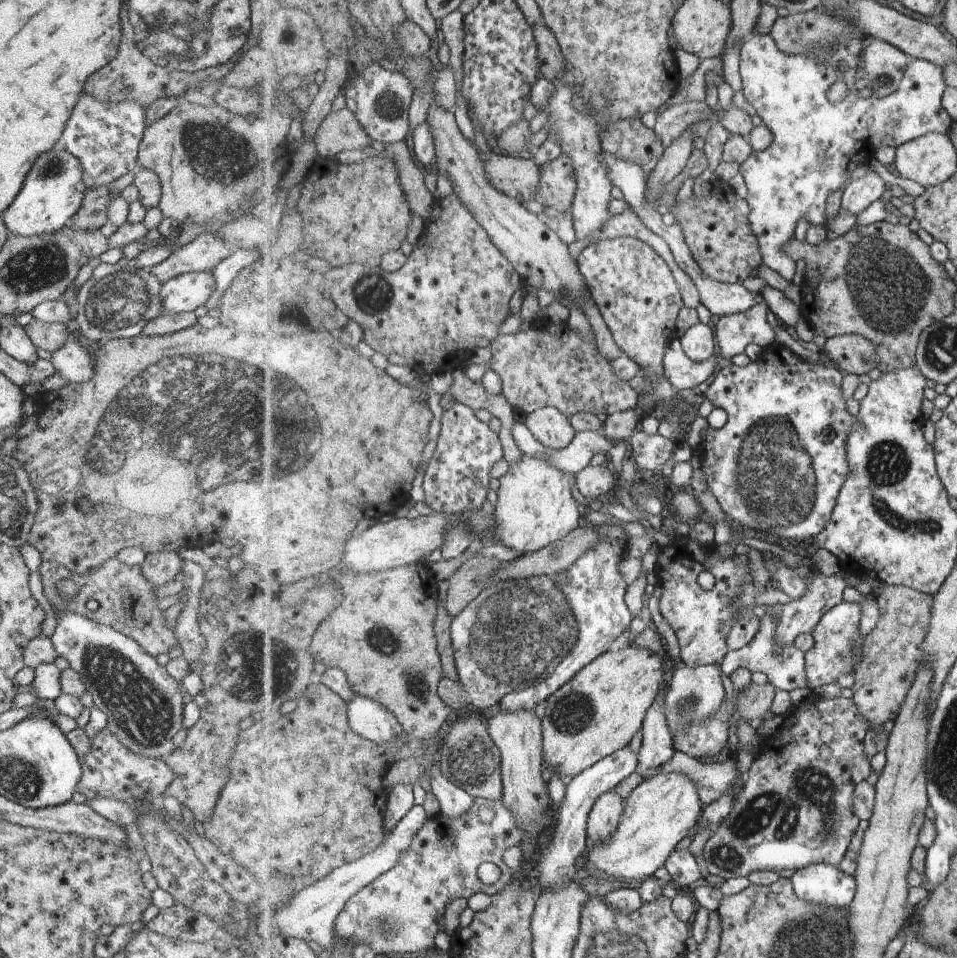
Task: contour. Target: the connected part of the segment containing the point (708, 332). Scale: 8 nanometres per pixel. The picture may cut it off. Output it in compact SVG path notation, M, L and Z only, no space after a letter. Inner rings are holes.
M695 324L681 337L684 351L695 362L709 360L718 352L715 328L712 324Z

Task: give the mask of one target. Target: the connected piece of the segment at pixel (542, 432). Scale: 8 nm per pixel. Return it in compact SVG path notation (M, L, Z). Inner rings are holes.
M545 405L539 410L529 413L525 418L537 440L552 449L569 447L575 438L575 427L570 417L563 414L555 405Z

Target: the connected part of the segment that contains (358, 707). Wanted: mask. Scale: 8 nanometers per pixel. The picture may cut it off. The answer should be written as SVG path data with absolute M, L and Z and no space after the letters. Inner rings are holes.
M357 696L348 710L349 725L362 738L383 744L401 734L405 735L398 717L377 700Z

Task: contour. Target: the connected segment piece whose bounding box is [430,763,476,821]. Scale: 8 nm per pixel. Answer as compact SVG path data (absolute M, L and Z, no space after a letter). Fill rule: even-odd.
M435 764L430 770L430 783L440 804L440 817L446 821L467 816L467 812L474 807L476 798L467 794L449 778L445 778L441 772L441 764Z

